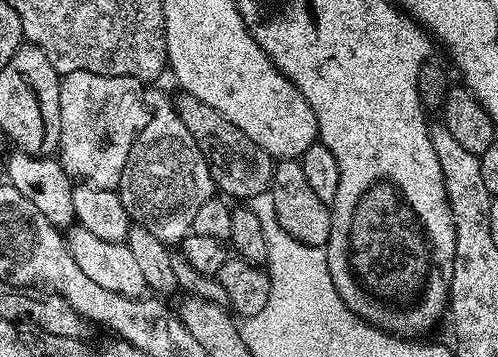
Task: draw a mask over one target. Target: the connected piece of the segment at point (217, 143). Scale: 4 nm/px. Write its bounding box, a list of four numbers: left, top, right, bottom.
[174,94,274,202]

